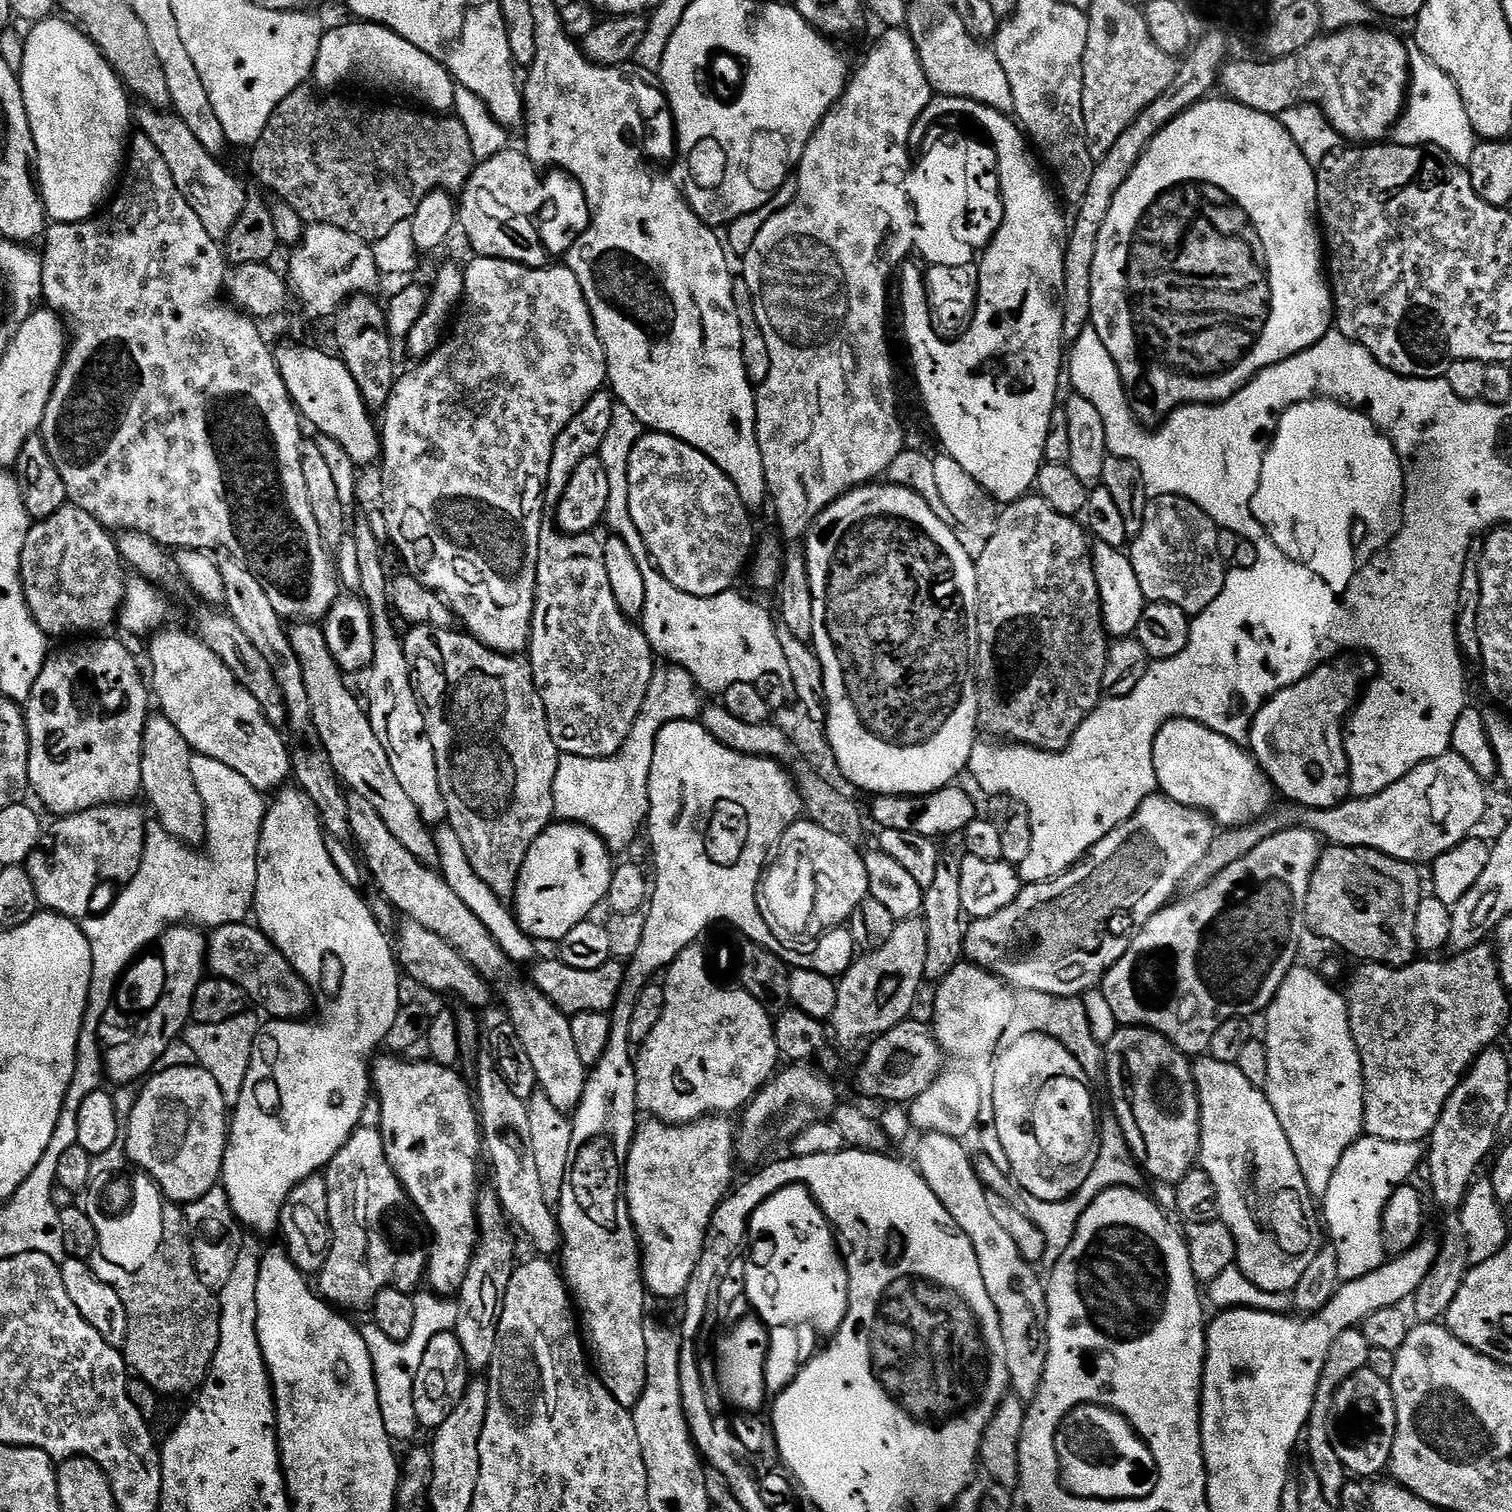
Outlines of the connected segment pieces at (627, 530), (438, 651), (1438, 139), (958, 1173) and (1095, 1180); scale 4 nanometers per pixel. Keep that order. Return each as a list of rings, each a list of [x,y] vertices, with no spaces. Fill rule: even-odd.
[[[616,402],[612,405],[612,417],[610,418],[610,430],[606,430],[606,438],[602,438],[602,446],[599,450],[599,458],[606,466],[606,475],[610,478],[610,502],[606,506],[606,528],[608,532],[626,541],[630,546],[630,554],[638,562],[638,570],[642,570],[642,582],[646,582],[646,606],[642,617],[642,627],[646,638],[650,642],[653,653],[661,661],[677,664],[685,668],[696,679],[697,689],[705,693],[716,692],[723,694],[727,688],[738,682],[756,684],[763,676],[787,677],[786,657],[782,655],[782,646],[778,642],[776,633],[777,625],[772,624],[772,616],[760,604],[739,596],[736,590],[729,590],[717,596],[695,596],[678,590],[660,572],[660,569],[652,563],[648,549],[640,540],[638,526],[634,526],[634,518],[630,518],[630,482],[628,481],[628,463],[630,462],[630,450],[638,442],[638,438],[644,435],[646,429],[634,414],[630,414],[630,406]]]
[[[421,624],[409,627],[407,631],[408,636],[406,634],[403,637],[404,653],[412,666],[414,683],[424,709],[424,721],[428,727],[430,742],[434,746],[434,758],[438,762],[438,782],[442,786],[442,798],[446,798],[447,823],[455,827],[458,838],[466,850],[466,858],[470,858],[470,866],[474,866],[474,874],[478,874],[478,878],[482,878],[482,882],[486,882],[486,886],[490,886],[490,890],[494,890],[496,896],[511,897],[515,893],[516,879],[520,877],[522,862],[526,858],[530,846],[544,833],[556,811],[554,778],[558,774],[558,762],[562,755],[554,738],[550,738],[550,726],[540,692],[536,689],[536,683],[532,677],[532,666],[527,659],[521,658],[519,655],[495,652],[492,648],[486,648],[482,642],[478,642],[463,631],[460,633],[452,628],[422,626]]]
[[[1419,50],[1413,51],[1408,57],[1410,83],[1408,99],[1404,112],[1394,129],[1394,140],[1397,144],[1418,146],[1425,143],[1440,148],[1459,164],[1468,165],[1470,154],[1474,154],[1478,137],[1470,126],[1470,118],[1466,114],[1466,106],[1462,106],[1462,94],[1454,86],[1450,77],[1426,54]]]
[[[941,1132],[923,1133],[916,1146],[915,1167],[934,1190],[934,1198],[946,1206],[946,1214],[954,1218],[954,1222],[970,1238],[974,1246],[974,1254],[978,1254],[978,1266],[982,1266],[982,1278],[986,1278],[986,1290],[990,1293],[990,1302],[994,1302],[994,1310],[998,1310],[998,1318],[1002,1322],[1002,1339],[1006,1341],[1006,1368],[1010,1370],[1011,1395],[1025,1402],[1031,1402],[1038,1394],[1038,1386],[1042,1382],[1042,1374],[1046,1370],[1046,1354],[1048,1353],[1048,1293],[1041,1273],[1033,1265],[1018,1254],[1018,1246],[1010,1239],[1010,1234],[1002,1230],[1002,1225],[994,1219],[994,1213],[986,1202],[989,1189],[978,1178],[973,1157],[957,1137]]]
[[[1108,1118],[1108,1120],[1101,1119],[1098,1127],[1100,1129],[1100,1153],[1096,1159],[1094,1170],[1090,1170],[1086,1182],[1082,1182],[1078,1191],[1066,1200],[1039,1201],[1038,1207],[1033,1206],[1028,1215],[1029,1219],[1042,1230],[1043,1237],[1046,1238],[1046,1252],[1038,1265],[1039,1271],[1043,1275],[1051,1275],[1058,1264],[1058,1258],[1062,1258],[1062,1254],[1066,1254],[1070,1242],[1076,1236],[1078,1222],[1085,1210],[1094,1202],[1094,1198],[1098,1198],[1111,1188],[1139,1189],[1141,1187],[1142,1169],[1136,1163],[1136,1157],[1128,1149],[1122,1126],[1114,1118]]]

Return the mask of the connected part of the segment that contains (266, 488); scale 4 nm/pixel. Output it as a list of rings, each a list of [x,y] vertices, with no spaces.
[[[142,134],[131,137],[126,149],[126,167],[115,196],[107,205],[108,212],[106,208],[81,224],[53,223],[42,237],[43,303],[67,321],[70,343],[68,351],[64,353],[64,365],[56,375],[56,385],[50,394],[44,425],[40,428],[39,435],[46,442],[46,450],[50,450],[50,458],[54,458],[58,474],[62,474],[62,482],[66,482],[68,503],[86,510],[86,514],[90,514],[90,518],[98,521],[103,528],[117,533],[144,534],[155,544],[168,550],[225,548],[234,559],[244,563],[241,565],[251,572],[262,590],[266,590],[266,598],[270,598],[274,610],[285,621],[323,621],[330,606],[334,606],[337,596],[341,595],[342,585],[336,575],[333,557],[320,536],[320,527],[314,518],[314,510],[310,506],[306,490],[305,475],[302,474],[302,417],[286,390],[286,382],[276,364],[273,349],[268,349],[268,344],[256,325],[259,323],[235,306],[219,304],[220,292],[222,296],[230,275],[225,249],[221,241],[206,234],[206,226],[202,226],[198,214],[190,210],[190,202],[182,198],[170,174],[170,166],[166,166],[166,158],[162,158],[158,146],[154,146],[154,142],[150,142],[150,138]]]

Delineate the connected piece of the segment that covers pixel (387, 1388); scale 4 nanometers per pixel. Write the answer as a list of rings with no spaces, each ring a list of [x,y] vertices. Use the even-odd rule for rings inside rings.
[[[434,1294],[429,1295],[428,1300],[428,1330],[417,1329],[414,1334],[414,1343],[403,1354],[397,1341],[387,1338],[376,1324],[365,1323],[361,1327],[363,1341],[370,1352],[372,1369],[375,1376],[375,1388],[378,1390],[379,1409],[382,1411],[383,1425],[386,1432],[393,1441],[412,1439],[419,1431],[417,1414],[414,1409],[413,1388],[414,1379],[418,1374],[418,1367],[422,1362],[422,1354],[430,1342],[431,1337],[436,1337],[440,1333],[453,1332],[458,1322],[458,1302],[452,1298],[438,1297]]]

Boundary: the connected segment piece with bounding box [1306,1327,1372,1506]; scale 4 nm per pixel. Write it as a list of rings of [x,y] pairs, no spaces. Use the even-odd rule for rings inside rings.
[[[1359,1327],[1346,1330],[1342,1334],[1338,1334],[1338,1338],[1334,1338],[1334,1346],[1330,1346],[1330,1354],[1326,1354],[1326,1366],[1322,1366],[1322,1374],[1320,1375],[1318,1390],[1316,1391],[1316,1401],[1312,1407],[1313,1415],[1308,1419],[1306,1440],[1308,1436],[1309,1457],[1307,1456],[1307,1459],[1312,1465],[1314,1474],[1318,1474],[1318,1482],[1322,1486],[1322,1494],[1326,1498],[1326,1502],[1330,1502],[1333,1506],[1340,1503],[1340,1495],[1346,1483],[1346,1473],[1338,1454],[1334,1454],[1334,1446],[1330,1442],[1330,1434],[1327,1430],[1322,1430],[1321,1418],[1327,1418],[1330,1414],[1332,1399],[1342,1386],[1342,1382],[1346,1382],[1346,1378],[1350,1378],[1368,1367],[1371,1349],[1372,1347],[1366,1342],[1363,1331]]]

